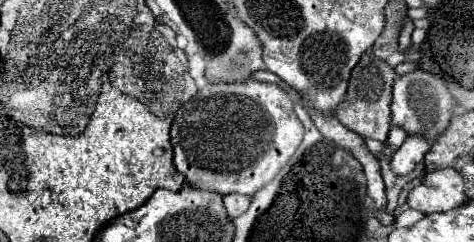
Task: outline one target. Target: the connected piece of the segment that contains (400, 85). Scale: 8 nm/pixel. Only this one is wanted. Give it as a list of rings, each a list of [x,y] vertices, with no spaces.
[[[415,69],[413,73],[407,73],[407,75],[395,79],[393,101],[391,101],[393,123],[401,125],[411,135],[425,135],[425,137],[429,137],[429,141],[435,141],[435,135],[439,131],[445,131],[445,127],[449,125],[453,107],[455,107],[453,97],[449,95],[443,81],[433,73]]]

